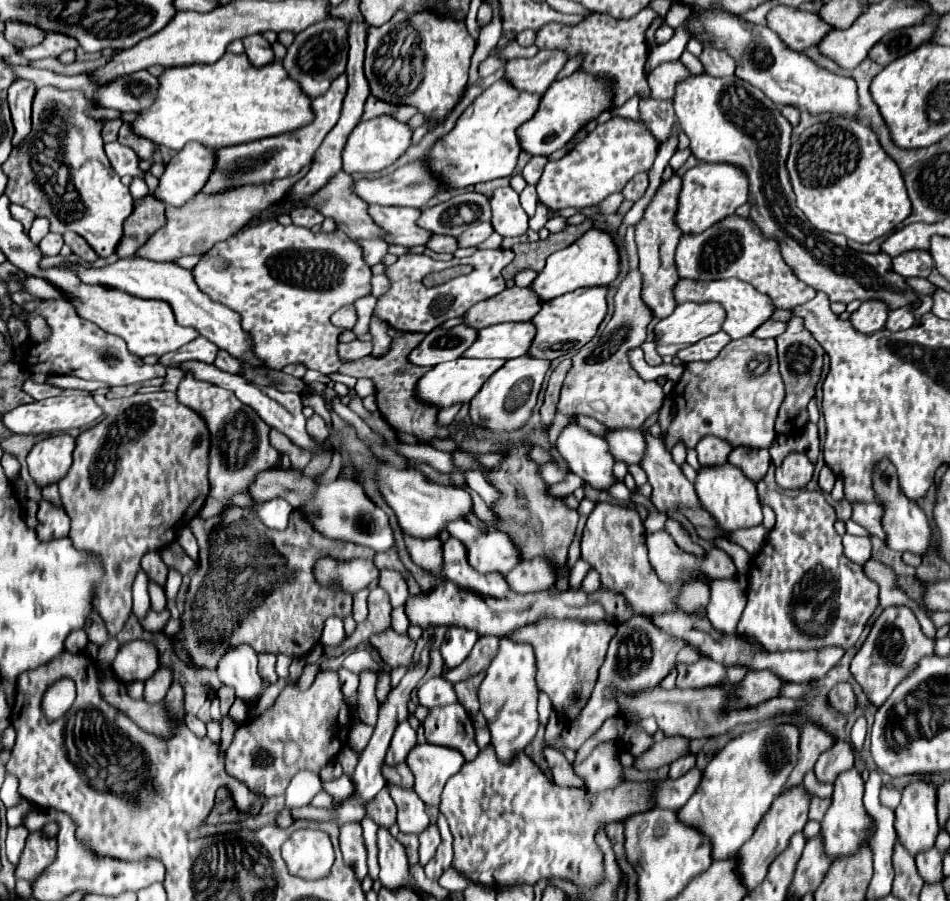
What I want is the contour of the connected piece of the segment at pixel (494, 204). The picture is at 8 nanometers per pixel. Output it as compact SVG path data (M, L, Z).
M510 186L492 192L490 208L492 228L500 236L522 236L528 230L528 216L520 206L518 194Z

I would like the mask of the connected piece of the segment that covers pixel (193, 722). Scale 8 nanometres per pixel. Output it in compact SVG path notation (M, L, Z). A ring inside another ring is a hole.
M186 716L186 724L192 730L192 734L196 734L198 738L204 738L206 736L206 724L200 722L196 716Z

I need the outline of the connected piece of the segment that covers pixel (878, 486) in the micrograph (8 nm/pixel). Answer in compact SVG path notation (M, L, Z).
M888 460L880 462L876 472L874 472L874 490L878 494L878 500L882 502L882 508L884 508L884 520L882 522L884 522L884 532L888 536L888 548L892 548L896 552L914 552L914 554L924 556L932 544L930 522L928 522L926 514L918 508L918 504L908 500L900 492L894 466Z

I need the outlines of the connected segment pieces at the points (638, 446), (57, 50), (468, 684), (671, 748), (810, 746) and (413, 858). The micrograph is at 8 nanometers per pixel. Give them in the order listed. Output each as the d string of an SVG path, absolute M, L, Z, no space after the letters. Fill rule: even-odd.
M616 428L606 432L604 440L610 444L610 454L614 456L616 462L626 462L626 464L638 464L646 442L644 442L644 434L640 430L628 430L628 428Z
M58 32L46 34L44 42L30 48L18 48L20 55L28 60L40 60L43 58L58 58L64 50L76 50L78 42L70 36L58 36Z
M480 672L464 682L454 684L458 702L466 708L466 712L470 712L470 716L478 714L478 684L482 682L482 678L484 678L484 672Z
M674 736L674 738L664 738L662 742L656 742L644 756L634 760L634 768L648 772L648 770L658 770L664 764L672 764L674 760L678 760L680 756L688 754L688 740L684 740L682 736Z
M804 722L802 724L802 738L800 738L800 760L798 760L794 772L790 774L786 788L800 786L804 780L804 774L814 768L818 756L824 750L828 750L834 742L836 742L836 738L832 734L828 734L820 724Z
M400 832L396 840L406 848L406 856L408 856L410 866L418 864L418 836L416 834L402 834Z

